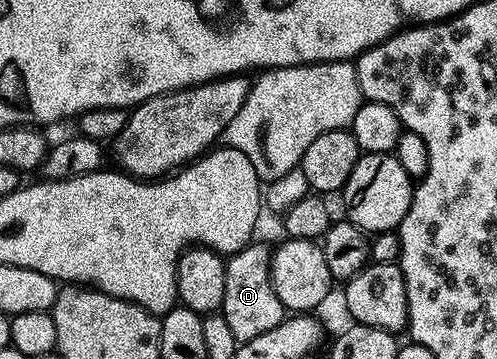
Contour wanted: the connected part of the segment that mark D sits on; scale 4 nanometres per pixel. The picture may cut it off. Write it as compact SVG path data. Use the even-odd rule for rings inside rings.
M252 242L226 257L225 298L221 314L225 322L229 322L229 330L233 330L233 338L237 342L258 338L285 318L283 303L281 298L277 298L277 290L271 281L271 254L270 247Z

